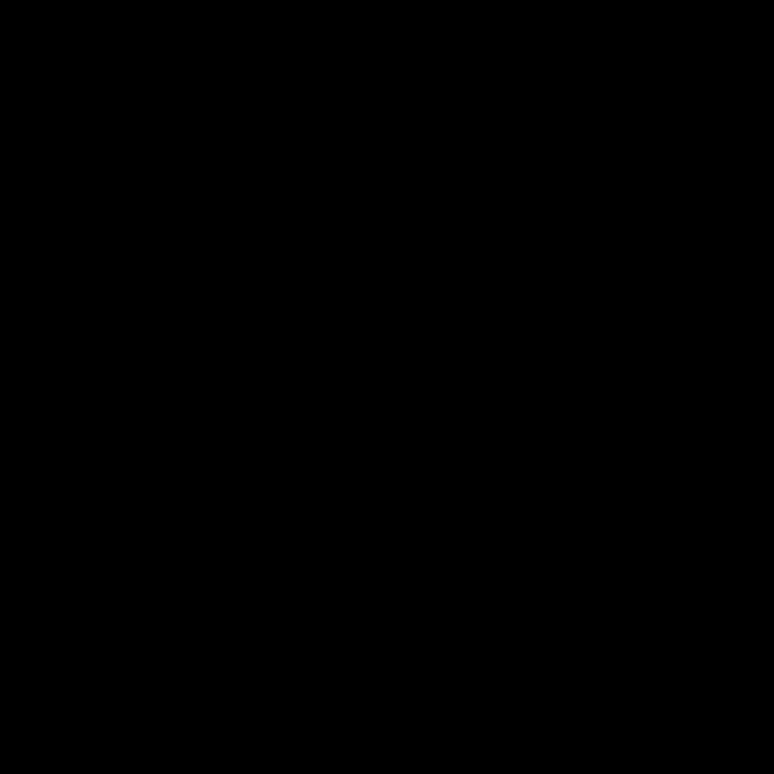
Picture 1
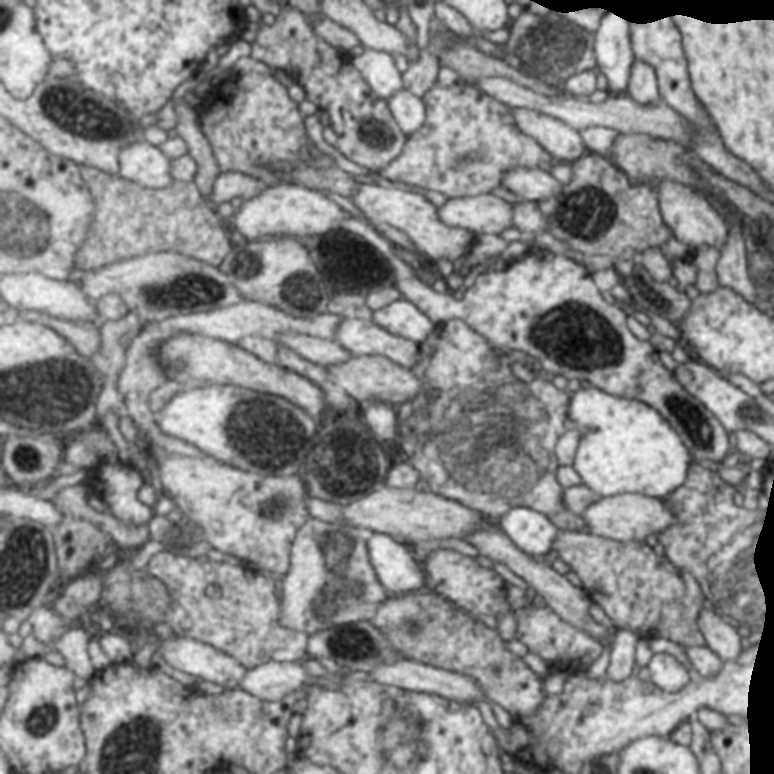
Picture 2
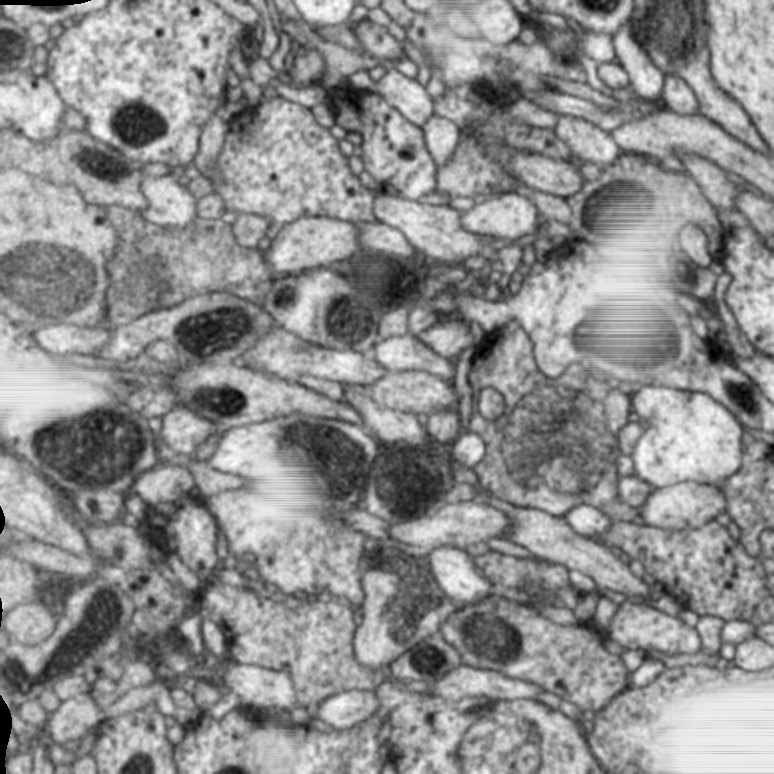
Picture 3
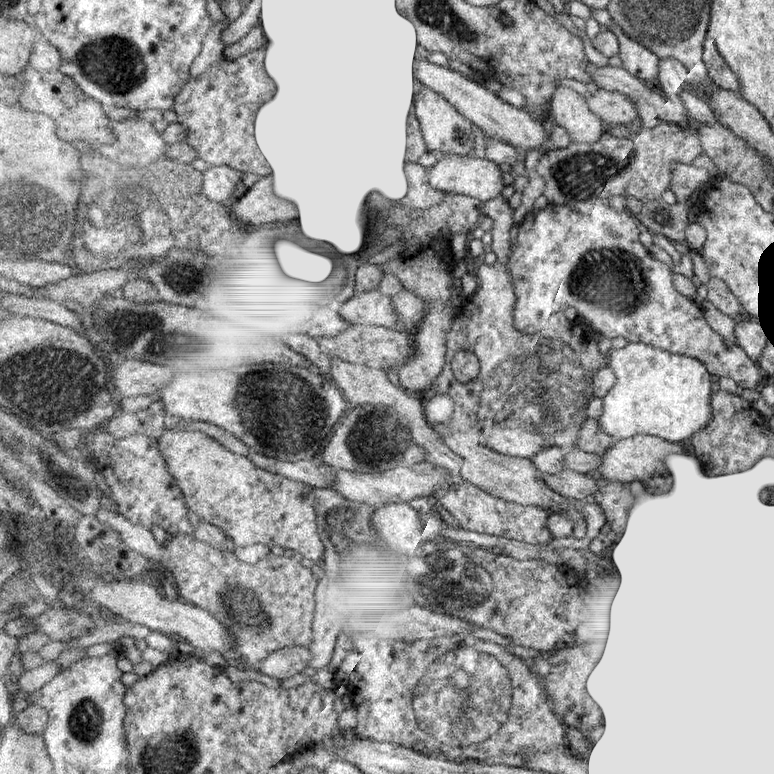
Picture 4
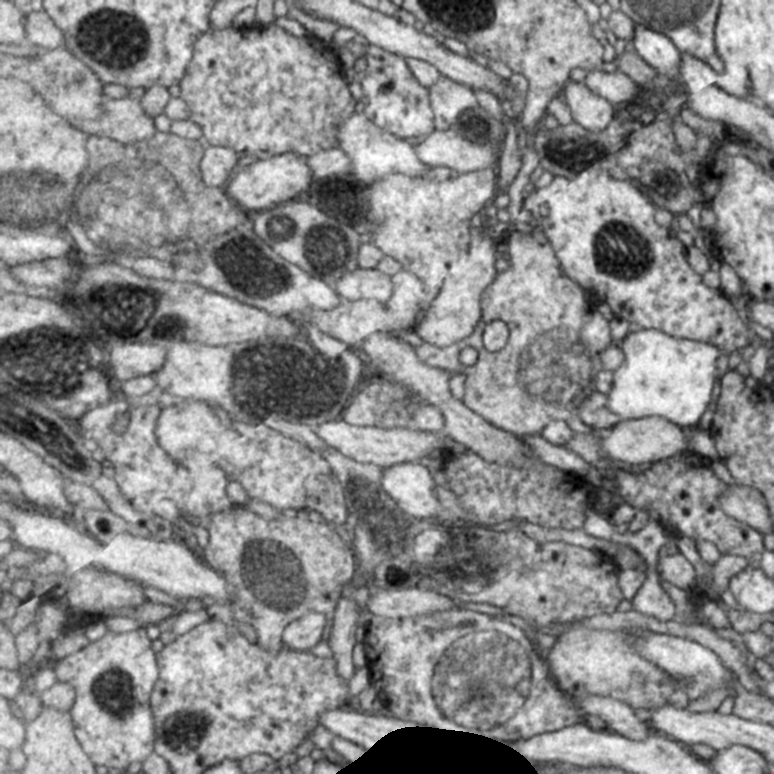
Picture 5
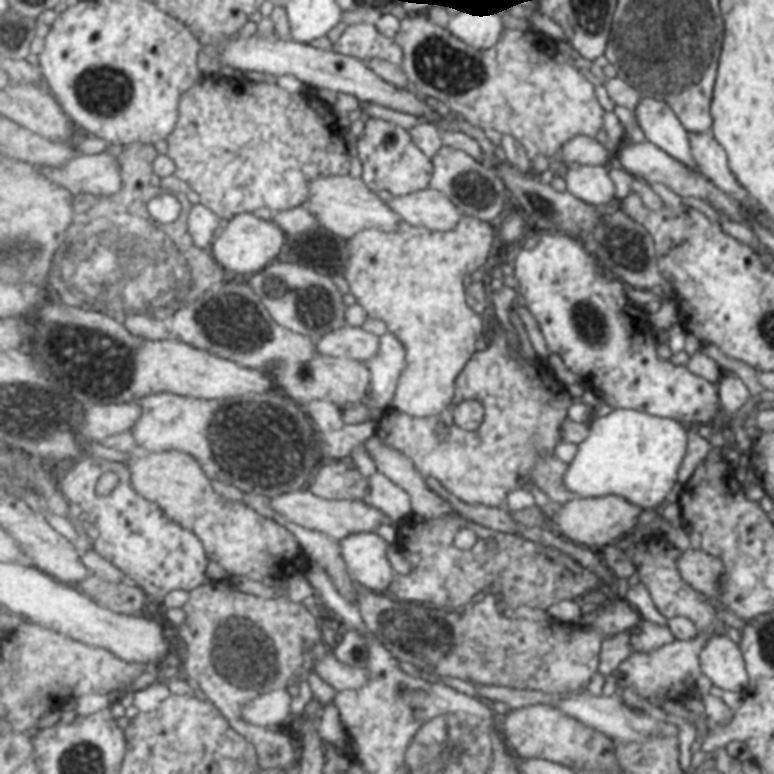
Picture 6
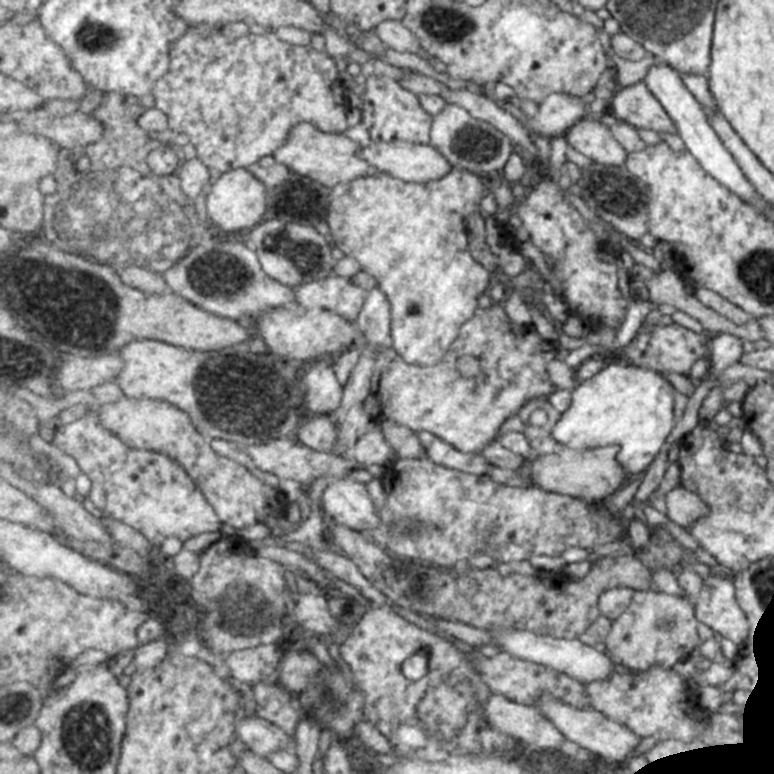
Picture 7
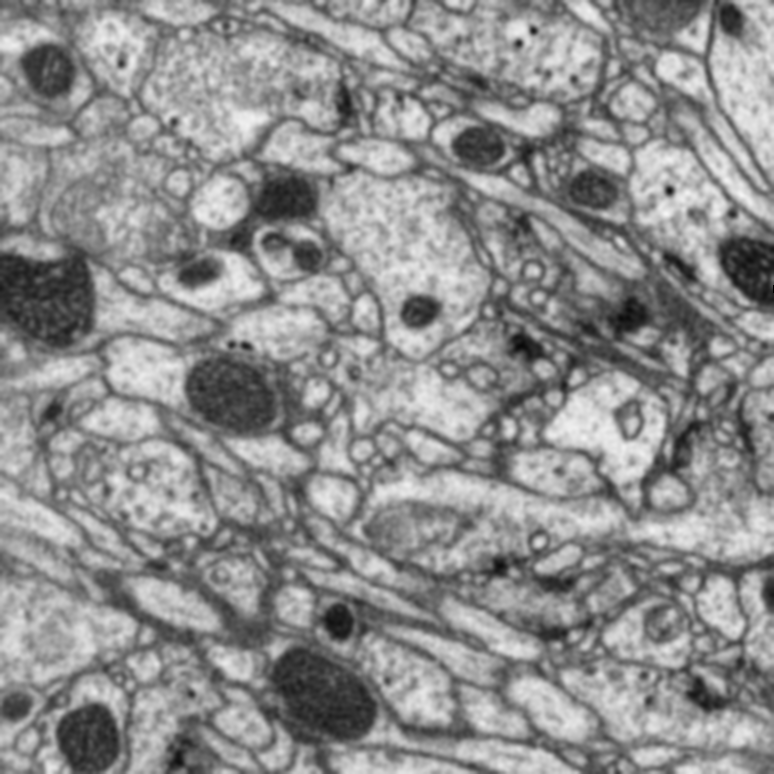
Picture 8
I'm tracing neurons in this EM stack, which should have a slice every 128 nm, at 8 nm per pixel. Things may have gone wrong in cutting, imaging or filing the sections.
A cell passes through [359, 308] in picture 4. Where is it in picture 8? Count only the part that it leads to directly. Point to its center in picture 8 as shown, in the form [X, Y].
[327, 292]

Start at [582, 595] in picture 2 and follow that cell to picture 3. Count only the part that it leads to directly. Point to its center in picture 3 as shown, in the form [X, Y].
[550, 537]

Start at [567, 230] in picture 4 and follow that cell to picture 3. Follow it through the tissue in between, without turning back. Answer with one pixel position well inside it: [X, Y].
[581, 307]

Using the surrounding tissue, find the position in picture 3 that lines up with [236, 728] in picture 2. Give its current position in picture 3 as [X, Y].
[336, 759]

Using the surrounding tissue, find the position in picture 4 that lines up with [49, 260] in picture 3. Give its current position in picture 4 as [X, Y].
[31, 200]

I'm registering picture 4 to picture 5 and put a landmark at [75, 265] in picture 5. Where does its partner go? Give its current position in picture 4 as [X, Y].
[64, 283]

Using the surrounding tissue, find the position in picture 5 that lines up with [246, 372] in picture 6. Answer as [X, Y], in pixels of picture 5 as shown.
[252, 314]

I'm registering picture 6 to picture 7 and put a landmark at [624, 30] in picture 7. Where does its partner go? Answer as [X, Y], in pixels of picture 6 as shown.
[625, 78]

